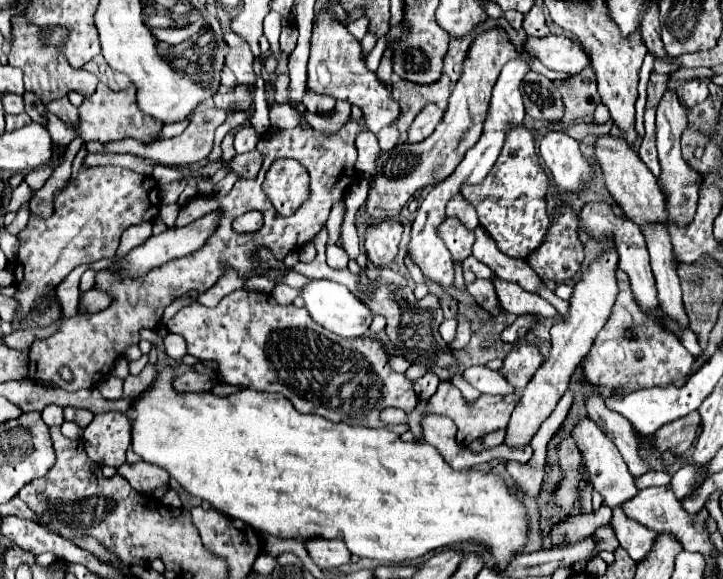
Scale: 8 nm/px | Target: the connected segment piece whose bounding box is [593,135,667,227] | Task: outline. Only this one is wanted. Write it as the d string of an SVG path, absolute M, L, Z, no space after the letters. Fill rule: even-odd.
M603 135L599 137L595 149L595 157L597 163L601 167L605 185L609 189L609 193L615 197L615 201L619 203L619 207L623 209L625 217L629 221L633 221L637 227L645 227L645 225L667 225L667 207L665 207L665 197L657 187L655 175L647 169L647 165L639 159L639 155L635 151L631 151L631 147L627 147L627 143L623 143L623 139L615 139L611 135Z

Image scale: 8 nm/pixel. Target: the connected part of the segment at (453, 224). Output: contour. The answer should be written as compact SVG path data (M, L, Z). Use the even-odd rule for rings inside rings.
M447 217L437 229L439 229L437 235L449 247L451 257L455 261L463 261L463 259L467 259L471 255L471 249L473 249L473 243L475 243L475 235L465 225L461 225L457 219L449 219Z

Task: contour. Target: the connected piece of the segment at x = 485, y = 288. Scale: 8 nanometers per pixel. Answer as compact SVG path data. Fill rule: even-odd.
M476 279L466 285L466 290L474 297L476 302L487 310L493 317L500 315L500 306L493 285L489 280Z

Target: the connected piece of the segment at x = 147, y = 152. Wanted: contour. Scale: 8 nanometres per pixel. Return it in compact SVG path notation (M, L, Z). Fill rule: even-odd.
M207 107L203 111L199 111L189 127L179 135L179 137L173 137L173 139L161 139L161 141L155 141L151 147L143 147L143 143L135 143L133 139L123 139L123 143L109 143L107 147L103 147L101 143L95 143L95 141L89 141L85 143L85 149L89 153L133 153L133 155L141 155L141 157L149 157L149 159L155 159L159 163L199 163L203 161L211 147L213 147L213 133L215 129L225 121L227 113L221 111L221 109L213 109L213 107Z

